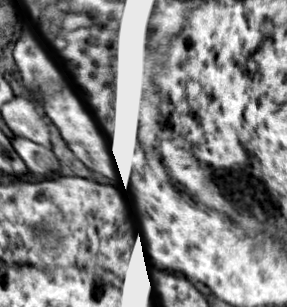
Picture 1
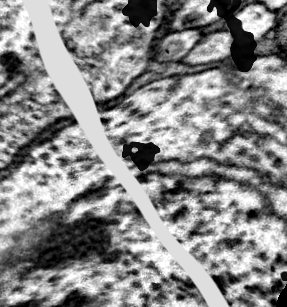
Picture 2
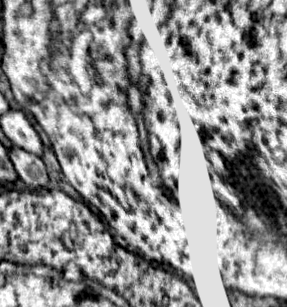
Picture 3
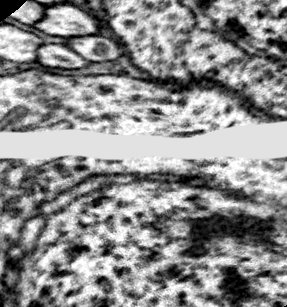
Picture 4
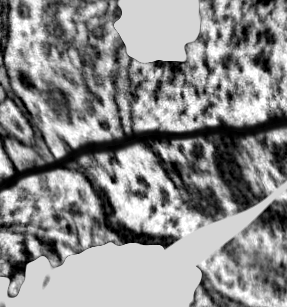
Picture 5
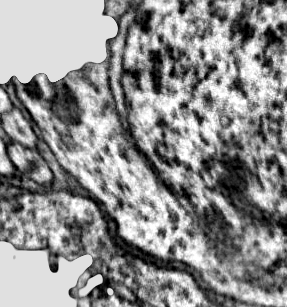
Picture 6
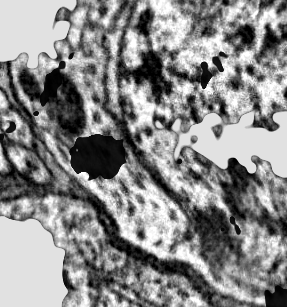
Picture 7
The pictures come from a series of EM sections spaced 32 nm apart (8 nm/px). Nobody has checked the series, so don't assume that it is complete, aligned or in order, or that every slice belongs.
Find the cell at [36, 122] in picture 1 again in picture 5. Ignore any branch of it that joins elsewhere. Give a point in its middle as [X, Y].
[13, 120]

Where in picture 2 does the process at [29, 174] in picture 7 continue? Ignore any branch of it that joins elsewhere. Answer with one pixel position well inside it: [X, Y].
[174, 47]

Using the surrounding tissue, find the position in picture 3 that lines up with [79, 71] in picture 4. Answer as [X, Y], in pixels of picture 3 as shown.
[41, 141]

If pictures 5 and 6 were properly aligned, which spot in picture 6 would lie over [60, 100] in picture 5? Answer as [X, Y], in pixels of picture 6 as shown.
[64, 100]

